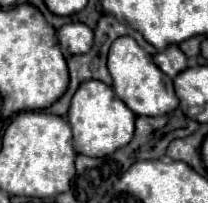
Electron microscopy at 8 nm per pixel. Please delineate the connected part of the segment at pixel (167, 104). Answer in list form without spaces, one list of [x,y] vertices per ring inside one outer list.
[[[122,36],[114,40],[108,54],[108,70],[112,74],[112,88],[116,96],[136,114],[136,116],[162,116],[172,112],[178,106],[172,80],[152,62],[152,56],[146,54],[134,38]]]

